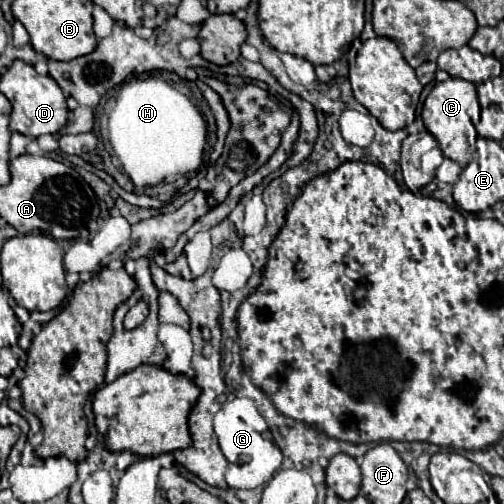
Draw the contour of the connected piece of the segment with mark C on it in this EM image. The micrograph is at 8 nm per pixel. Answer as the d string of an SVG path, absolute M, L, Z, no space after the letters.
M449 78L445 82L437 82L435 88L425 98L423 112L421 112L423 122L427 130L437 138L443 156L455 160L459 166L467 166L473 158L472 146L478 138L474 125L479 122L480 114L481 106L475 84L463 78Z

